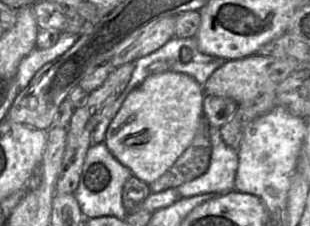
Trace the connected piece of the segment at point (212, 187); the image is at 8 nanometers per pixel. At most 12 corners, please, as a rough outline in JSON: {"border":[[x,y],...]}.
{"border":[[209,127],[212,146],[203,175],[176,188],[181,197],[234,190],[237,150]]}

